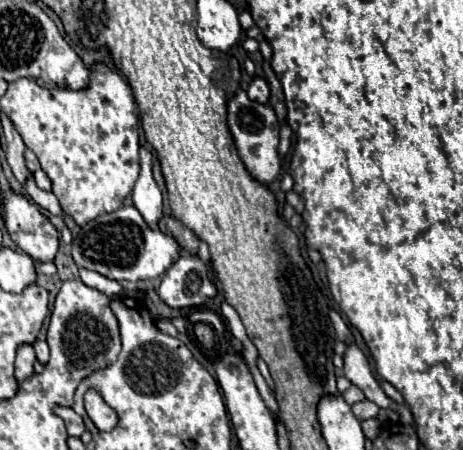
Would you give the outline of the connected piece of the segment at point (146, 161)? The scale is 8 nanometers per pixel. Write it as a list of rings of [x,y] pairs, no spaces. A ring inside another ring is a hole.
[[[149,144],[141,146],[139,158],[141,158],[141,172],[139,172],[139,180],[135,182],[135,188],[133,188],[133,204],[141,212],[145,222],[151,228],[155,228],[157,220],[163,216],[163,196],[161,196],[161,190],[151,172],[153,154],[151,154]]]

